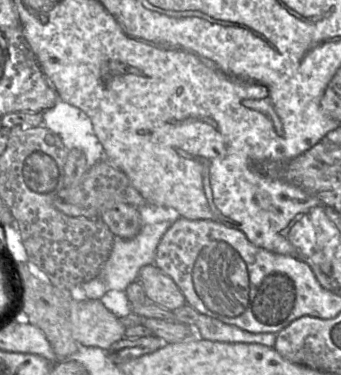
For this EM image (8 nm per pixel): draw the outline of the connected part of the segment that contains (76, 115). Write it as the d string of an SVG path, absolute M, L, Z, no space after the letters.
M62 100L41 112L42 126L58 134L67 150L79 149L86 157L87 169L105 159L105 151L88 115Z

